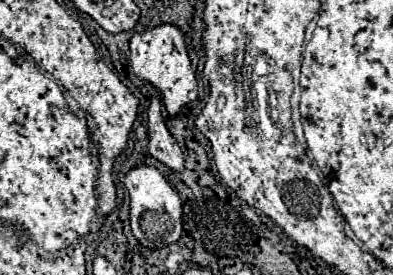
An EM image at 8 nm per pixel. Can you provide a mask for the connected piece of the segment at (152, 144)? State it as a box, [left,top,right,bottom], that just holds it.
[148,97,184,173]

